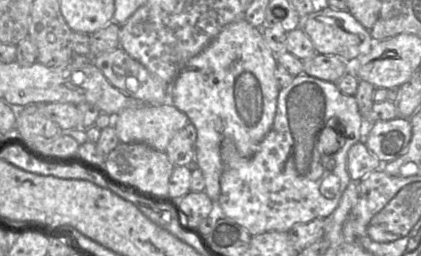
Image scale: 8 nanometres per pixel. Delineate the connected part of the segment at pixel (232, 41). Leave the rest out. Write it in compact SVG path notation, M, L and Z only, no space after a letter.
M241 18L225 26L202 52L189 59L169 88L169 101L185 113L196 128L194 162L203 173L204 192L216 205L223 173L222 142L231 140L242 157L251 157L273 125L280 91L275 78L277 66L276 55L265 44L262 29Z

